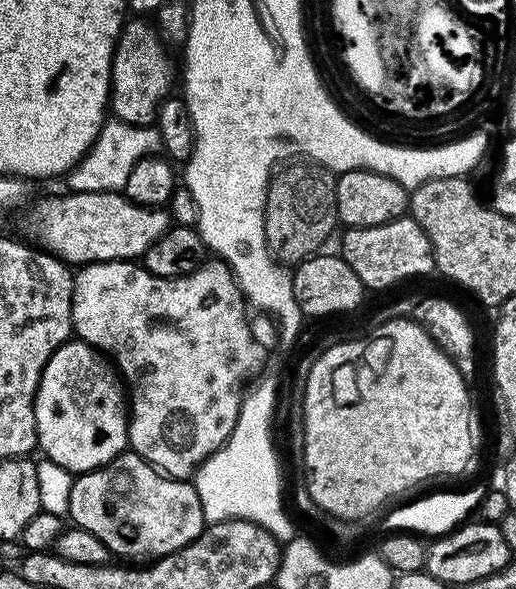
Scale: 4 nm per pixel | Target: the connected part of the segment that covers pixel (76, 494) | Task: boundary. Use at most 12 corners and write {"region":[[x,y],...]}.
{"region":[[133,451],[75,476],[68,517],[118,559],[208,524],[193,483]]}

